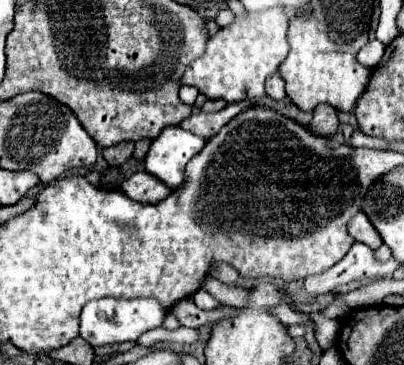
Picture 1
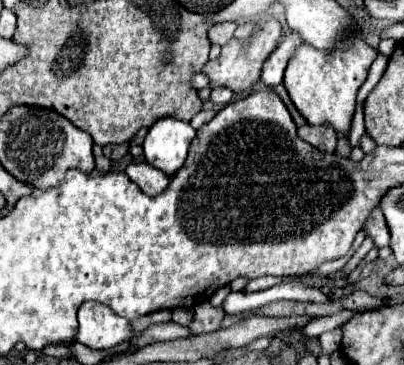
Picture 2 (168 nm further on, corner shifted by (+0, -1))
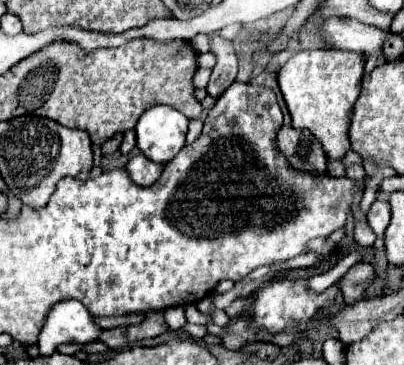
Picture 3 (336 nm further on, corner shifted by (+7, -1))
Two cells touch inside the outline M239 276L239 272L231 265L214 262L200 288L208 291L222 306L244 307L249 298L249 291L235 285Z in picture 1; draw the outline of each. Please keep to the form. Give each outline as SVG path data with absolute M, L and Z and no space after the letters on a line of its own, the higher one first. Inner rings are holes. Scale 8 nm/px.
M214 262L209 273L211 276L215 277L215 279L218 279L218 281L227 285L234 285L235 281L237 281L240 276L239 272L236 271L235 268L232 268L231 265L223 262Z
M209 273L201 282L201 289L208 291L222 306L244 307L249 298L249 291L237 285L227 285L215 279Z

